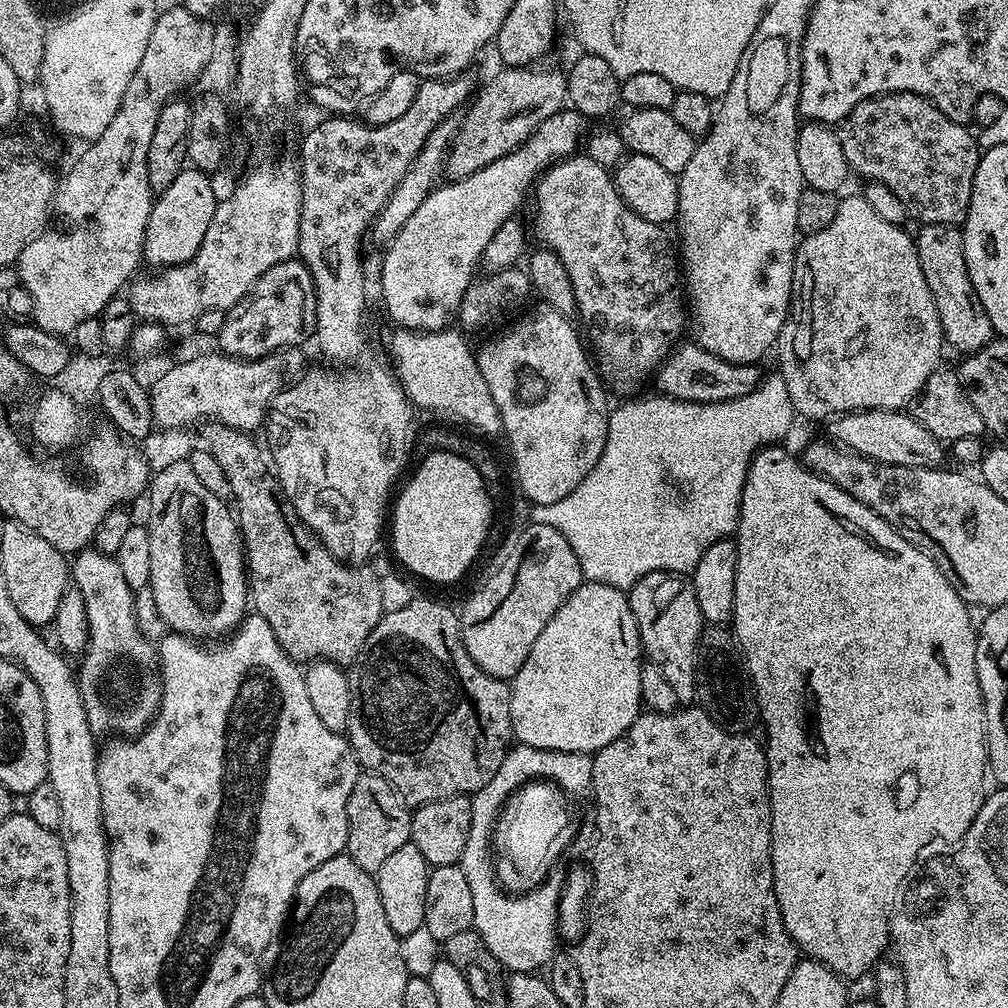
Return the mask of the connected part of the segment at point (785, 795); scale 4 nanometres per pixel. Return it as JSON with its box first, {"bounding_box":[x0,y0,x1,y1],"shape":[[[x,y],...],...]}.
{"bounding_box":[730,446,989,978],"shape":[[[769,446],[769,447],[767,447],[767,448],[762,448],[762,449],[760,449],[760,451],[759,451],[759,452],[757,452],[757,454],[756,454],[756,456],[755,456],[755,457],[754,457],[754,458],[753,458],[753,460],[752,460],[752,464],[751,464],[751,465],[750,465],[750,466],[749,466],[749,468],[748,468],[748,473],[747,473],[747,474],[746,474],[746,482],[745,482],[745,483],[744,483],[744,489],[743,489],[743,490],[742,490],[742,502],[741,502],[741,503],[740,503],[740,518],[739,518],[739,521],[738,521],[738,523],[737,523],[737,525],[736,525],[736,531],[735,531],[735,533],[734,533],[734,539],[735,539],[735,541],[736,541],[736,549],[737,549],[737,550],[738,550],[738,566],[737,566],[737,567],[736,567],[736,573],[735,573],[735,574],[734,574],[734,610],[733,610],[733,611],[732,611],[732,618],[731,618],[731,621],[730,621],[730,627],[731,627],[731,629],[732,629],[732,631],[733,631],[733,633],[734,633],[734,635],[735,635],[735,637],[736,637],[736,643],[737,643],[737,645],[738,645],[738,647],[739,647],[739,649],[740,649],[740,651],[741,651],[741,653],[742,653],[742,655],[743,655],[743,658],[744,658],[744,667],[745,667],[745,668],[747,668],[747,670],[748,670],[748,678],[749,678],[749,680],[751,680],[751,682],[752,682],[752,690],[753,690],[753,692],[755,692],[755,693],[756,693],[756,703],[757,703],[757,705],[758,705],[758,716],[759,716],[759,719],[760,719],[760,720],[761,720],[761,721],[762,721],[762,723],[764,723],[764,725],[765,725],[765,726],[766,726],[766,730],[767,730],[767,731],[768,731],[768,742],[767,742],[767,745],[766,745],[766,755],[767,755],[767,757],[768,757],[768,797],[769,797],[769,798],[770,798],[770,810],[771,810],[771,811],[772,811],[772,873],[773,873],[773,874],[774,874],[774,890],[775,890],[775,891],[776,891],[776,897],[777,897],[777,898],[778,898],[778,906],[779,906],[779,907],[780,907],[780,913],[781,913],[781,914],[782,914],[782,922],[783,922],[783,923],[784,923],[784,925],[785,925],[785,926],[786,926],[786,930],[787,930],[787,931],[788,931],[788,933],[789,933],[789,934],[790,934],[790,938],[791,938],[791,939],[792,939],[792,941],[794,941],[794,943],[796,943],[796,945],[798,945],[798,948],[799,948],[799,951],[800,951],[800,952],[801,952],[801,953],[803,953],[803,955],[804,955],[804,956],[805,956],[805,957],[807,957],[807,959],[810,959],[810,960],[821,960],[821,961],[822,961],[822,963],[823,963],[823,964],[825,964],[825,965],[826,965],[826,966],[827,966],[827,967],[828,967],[828,968],[829,968],[829,969],[830,969],[830,970],[834,970],[834,971],[835,971],[835,972],[836,972],[836,973],[837,973],[837,974],[839,974],[839,976],[842,976],[842,977],[845,977],[845,978],[851,978],[851,976],[864,976],[864,975],[866,975],[866,977],[867,977],[867,976],[868,976],[868,975],[869,975],[869,973],[871,973],[871,972],[872,972],[872,971],[873,971],[873,969],[875,969],[875,967],[876,967],[876,965],[877,965],[877,963],[878,963],[878,961],[879,961],[879,960],[880,960],[880,959],[881,959],[881,957],[883,957],[883,956],[884,956],[884,955],[885,955],[885,954],[883,954],[883,952],[884,952],[884,947],[886,947],[886,946],[887,946],[887,947],[889,947],[889,944],[890,944],[890,921],[891,921],[891,919],[892,919],[892,913],[893,913],[893,911],[894,911],[894,909],[895,909],[895,907],[896,907],[896,905],[897,905],[897,903],[898,903],[898,897],[899,897],[899,896],[900,896],[900,895],[901,895],[901,892],[902,892],[902,889],[903,889],[903,888],[904,888],[904,887],[905,887],[905,885],[907,885],[907,883],[908,883],[908,881],[909,881],[909,879],[910,879],[910,877],[911,877],[911,875],[912,875],[912,873],[913,873],[913,872],[915,872],[915,871],[916,871],[916,869],[917,869],[917,867],[918,867],[918,865],[919,865],[919,864],[920,864],[920,863],[921,863],[921,860],[922,860],[922,857],[923,857],[923,856],[924,856],[924,855],[925,855],[925,853],[927,853],[927,852],[928,852],[928,851],[929,851],[929,850],[932,850],[932,849],[928,849],[928,850],[927,850],[927,848],[932,848],[932,847],[934,847],[934,846],[935,846],[935,844],[936,844],[936,843],[938,843],[938,842],[939,842],[939,840],[941,840],[941,842],[942,842],[942,843],[944,843],[944,844],[948,844],[948,845],[947,845],[947,846],[955,846],[955,845],[957,845],[957,844],[959,844],[959,843],[960,843],[960,840],[961,840],[961,839],[962,839],[962,838],[963,838],[963,837],[964,837],[964,835],[965,835],[965,834],[966,834],[966,830],[970,830],[970,822],[974,822],[974,818],[975,818],[975,817],[976,817],[976,815],[977,815],[977,814],[978,814],[978,810],[979,810],[979,809],[980,809],[980,808],[981,808],[981,806],[982,806],[982,805],[983,805],[983,804],[984,804],[984,797],[985,797],[985,795],[986,795],[986,787],[985,787],[985,788],[984,788],[984,776],[985,776],[985,780],[986,780],[986,773],[987,773],[987,772],[988,772],[988,771],[989,771],[989,767],[988,767],[988,742],[987,742],[987,739],[986,739],[986,733],[985,733],[985,730],[984,730],[984,696],[983,696],[983,695],[982,695],[982,694],[981,694],[981,693],[980,693],[980,683],[979,683],[979,682],[978,682],[978,674],[977,674],[977,673],[976,673],[976,633],[977,633],[977,631],[978,631],[978,630],[977,630],[977,628],[975,628],[975,627],[974,627],[974,626],[970,626],[970,617],[969,617],[969,616],[968,616],[968,615],[966,615],[966,610],[967,610],[967,609],[968,609],[968,605],[967,605],[967,604],[965,604],[965,602],[964,602],[964,600],[963,600],[963,598],[962,598],[962,597],[960,597],[960,595],[958,595],[958,593],[956,593],[956,591],[955,591],[955,590],[954,590],[954,586],[950,586],[950,582],[949,582],[949,581],[948,581],[948,579],[947,579],[947,578],[946,578],[946,574],[942,574],[942,570],[938,570],[938,566],[937,566],[937,565],[936,565],[936,563],[935,563],[935,562],[933,562],[933,561],[932,561],[932,560],[931,560],[931,559],[930,559],[930,557],[929,557],[929,556],[928,556],[928,555],[927,555],[927,554],[926,554],[926,553],[925,553],[925,552],[923,552],[923,550],[922,550],[922,549],[920,549],[920,548],[916,548],[916,547],[914,547],[914,545],[913,545],[913,544],[911,544],[911,542],[910,542],[910,541],[908,541],[908,540],[907,540],[907,539],[906,539],[906,538],[902,538],[902,534],[898,534],[898,533],[897,533],[897,532],[895,532],[895,530],[894,530],[894,529],[893,529],[893,528],[892,528],[892,527],[891,527],[891,526],[889,526],[889,524],[888,524],[888,523],[887,523],[887,522],[885,522],[885,521],[884,521],[884,520],[883,520],[883,519],[882,519],[882,518],[881,518],[881,516],[879,516],[879,515],[878,515],[878,514],[874,514],[874,510],[870,510],[870,509],[869,509],[869,508],[867,508],[867,507],[866,507],[866,506],[862,506],[862,502],[858,502],[858,501],[857,501],[857,500],[855,500],[855,499],[854,499],[854,498],[850,498],[850,494],[846,494],[846,490],[842,490],[842,489],[841,489],[841,488],[840,488],[840,487],[839,487],[839,486],[838,486],[838,485],[836,485],[836,484],[835,484],[835,483],[834,483],[834,482],[830,482],[830,481],[829,481],[829,480],[827,480],[827,479],[826,479],[826,477],[825,477],[825,476],[820,476],[820,475],[819,475],[819,474],[818,474],[818,473],[817,473],[817,472],[814,472],[814,471],[812,471],[812,469],[811,469],[811,468],[808,468],[808,467],[807,467],[807,466],[805,466],[805,464],[803,464],[803,462],[801,462],[801,461],[800,461],[800,460],[799,460],[799,459],[797,459],[797,457],[796,457],[796,460],[795,460],[795,458],[794,458],[794,457],[792,457],[792,456],[791,456],[791,454],[790,454],[790,453],[788,453],[788,452],[787,452],[787,450],[786,450],[786,449],[784,449],[784,446]]]}

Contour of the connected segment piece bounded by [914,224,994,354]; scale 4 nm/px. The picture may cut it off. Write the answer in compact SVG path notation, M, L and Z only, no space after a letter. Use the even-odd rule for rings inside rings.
M926 224L919 229L920 233L915 233L916 253L918 254L918 266L922 266L922 278L926 278L926 286L930 286L930 294L934 298L934 306L938 310L938 318L942 322L942 330L944 331L944 339L949 345L952 344L960 351L960 354L977 352L978 349L984 348L991 344L994 339L992 331L992 323L986 314L986 306L982 306L982 302L978 299L978 294L974 294L974 282L970 282L970 270L966 270L966 254L964 253L964 233L955 224Z

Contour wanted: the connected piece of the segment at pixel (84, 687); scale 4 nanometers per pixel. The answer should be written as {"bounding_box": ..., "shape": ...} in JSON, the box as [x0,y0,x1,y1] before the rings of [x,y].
{"bounding_box":[70,550,164,738],"shape":[[[95,550],[75,553],[70,564],[70,580],[82,594],[82,602],[86,602],[88,644],[79,657],[76,684],[82,694],[82,706],[86,710],[90,730],[96,738],[135,738],[152,723],[160,709],[164,683],[160,680],[156,644],[144,637],[134,618],[134,593],[130,586],[126,586],[126,578],[122,578],[122,569],[115,556],[106,556]]]}

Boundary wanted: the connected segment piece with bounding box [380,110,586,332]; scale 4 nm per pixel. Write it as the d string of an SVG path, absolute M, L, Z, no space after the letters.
M561 110L543 120L536 133L510 154L490 162L474 174L448 182L452 184L441 183L432 189L422 206L414 210L410 222L406 222L406 226L402 226L402 230L398 230L398 234L387 245L388 253L380 268L380 296L384 299L384 308L393 320L393 325L412 328L415 332L438 332L447 329L451 325L448 323L457 319L462 298L477 275L476 264L478 268L486 250L486 242L498 234L498 226L502 226L502 222L517 215L516 207L523 202L527 192L529 195L541 174L547 172L553 164L573 155L579 149L576 148L579 144L581 147L586 136L584 124L586 117L581 112Z

